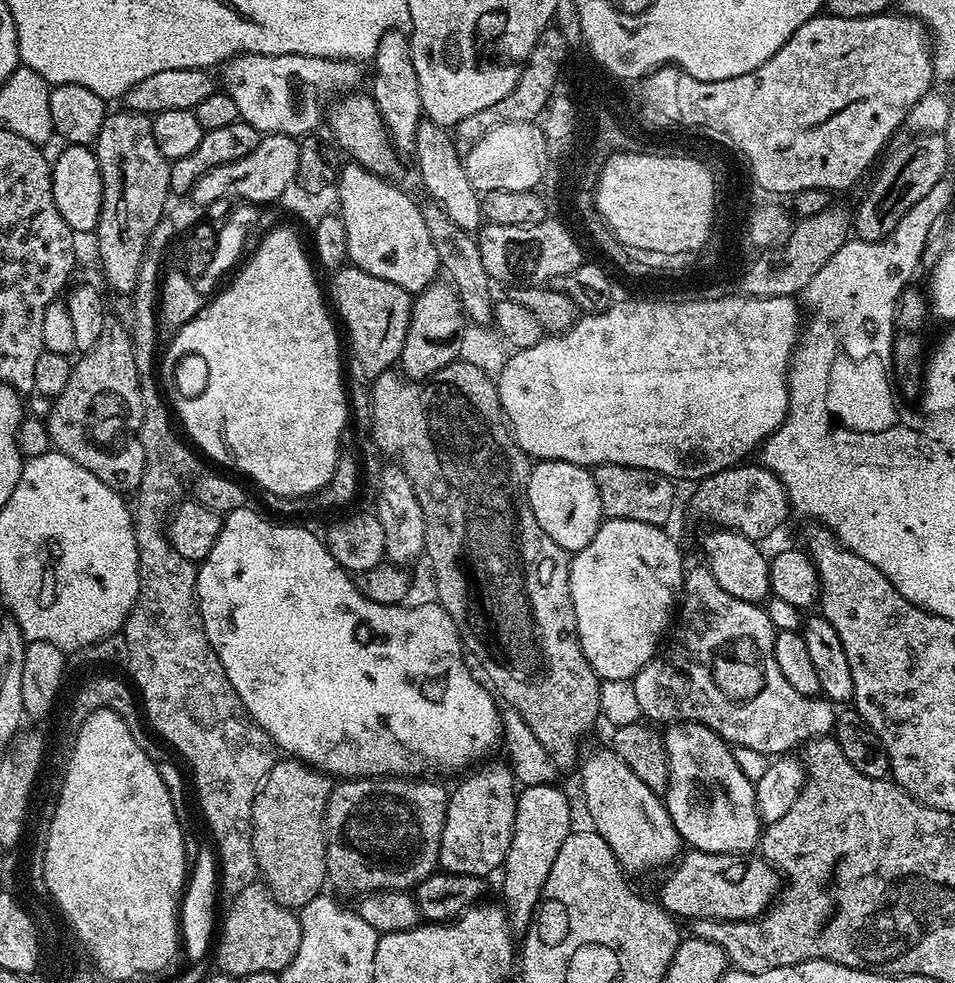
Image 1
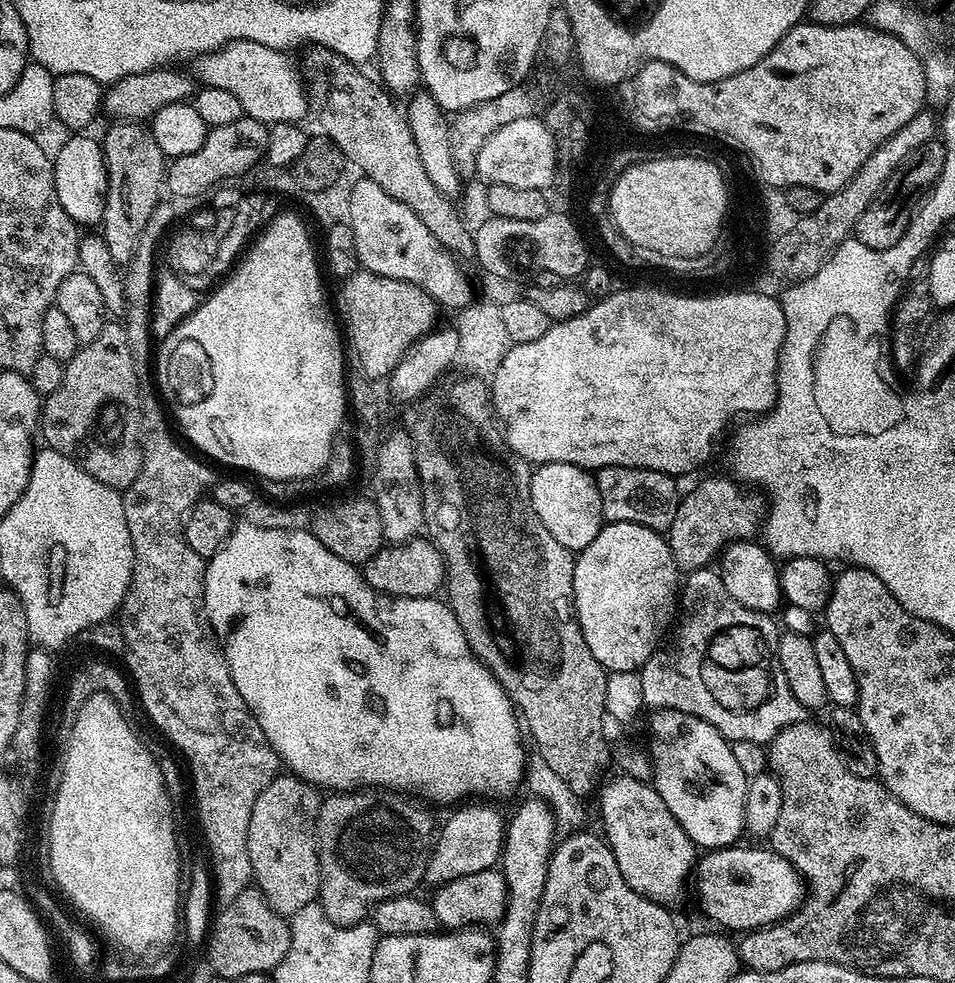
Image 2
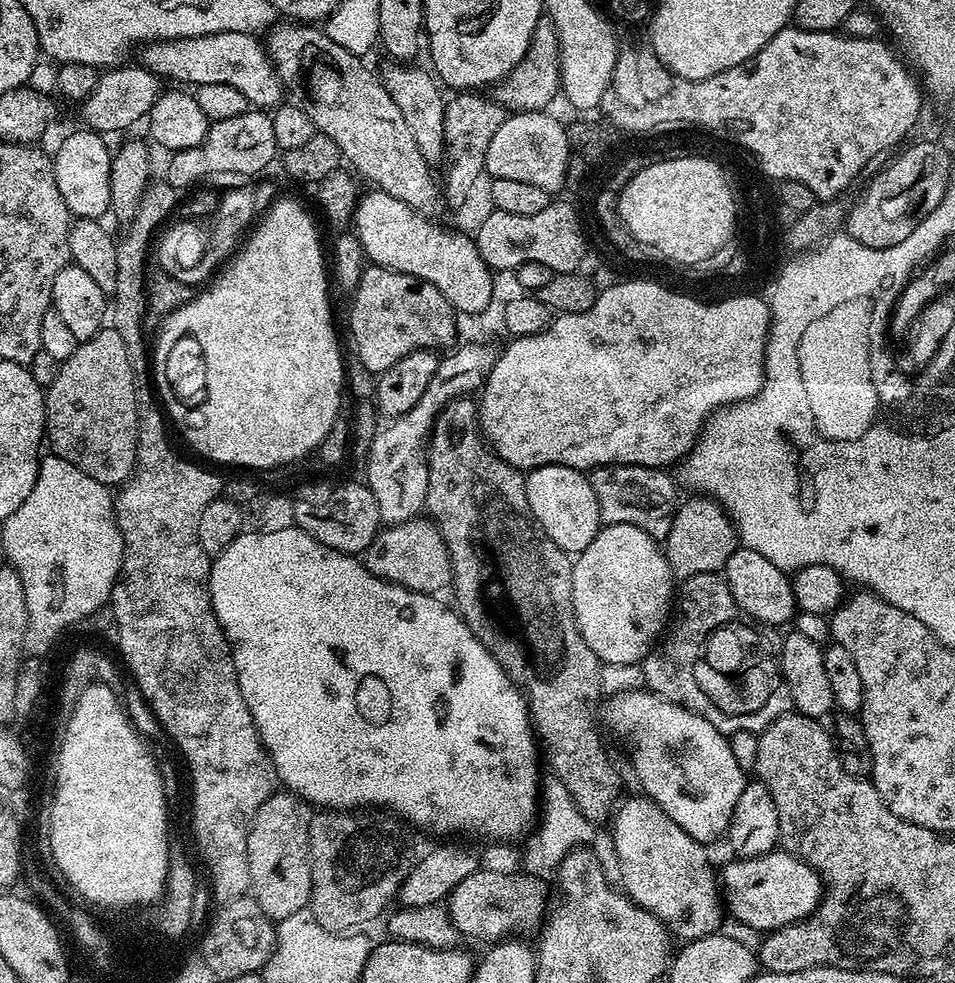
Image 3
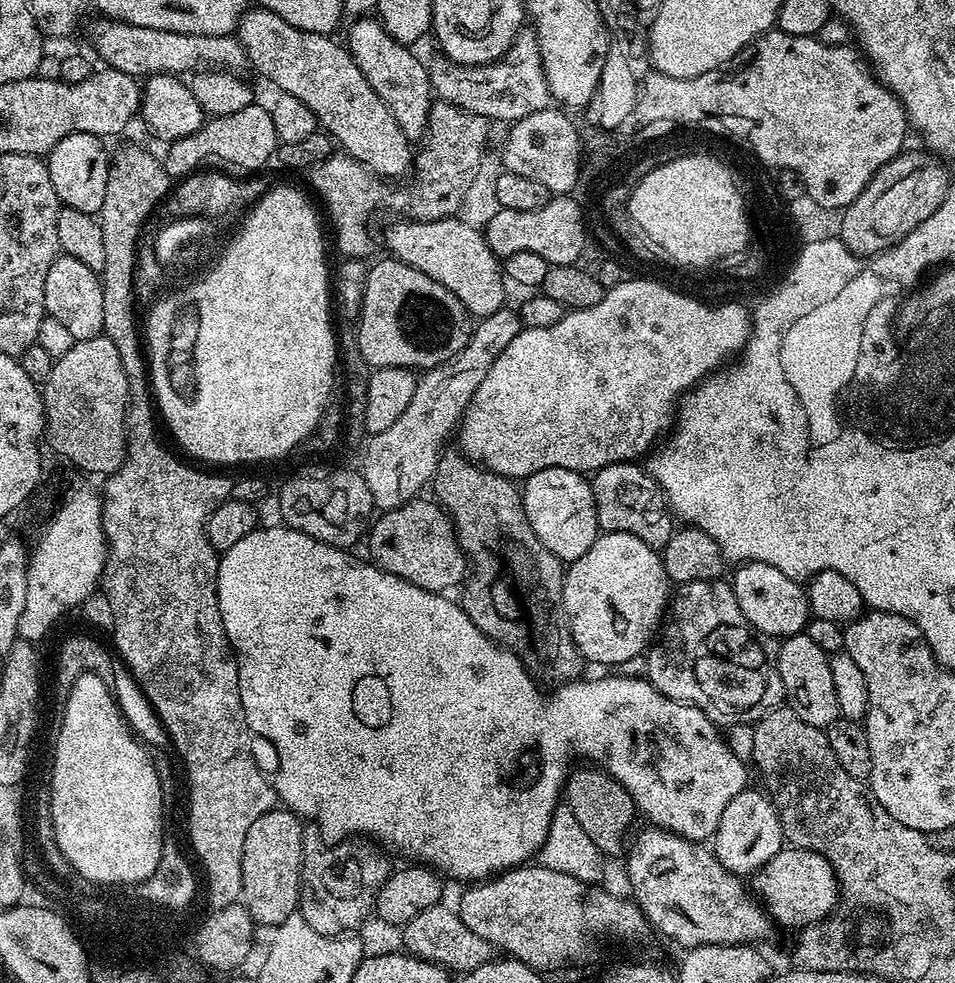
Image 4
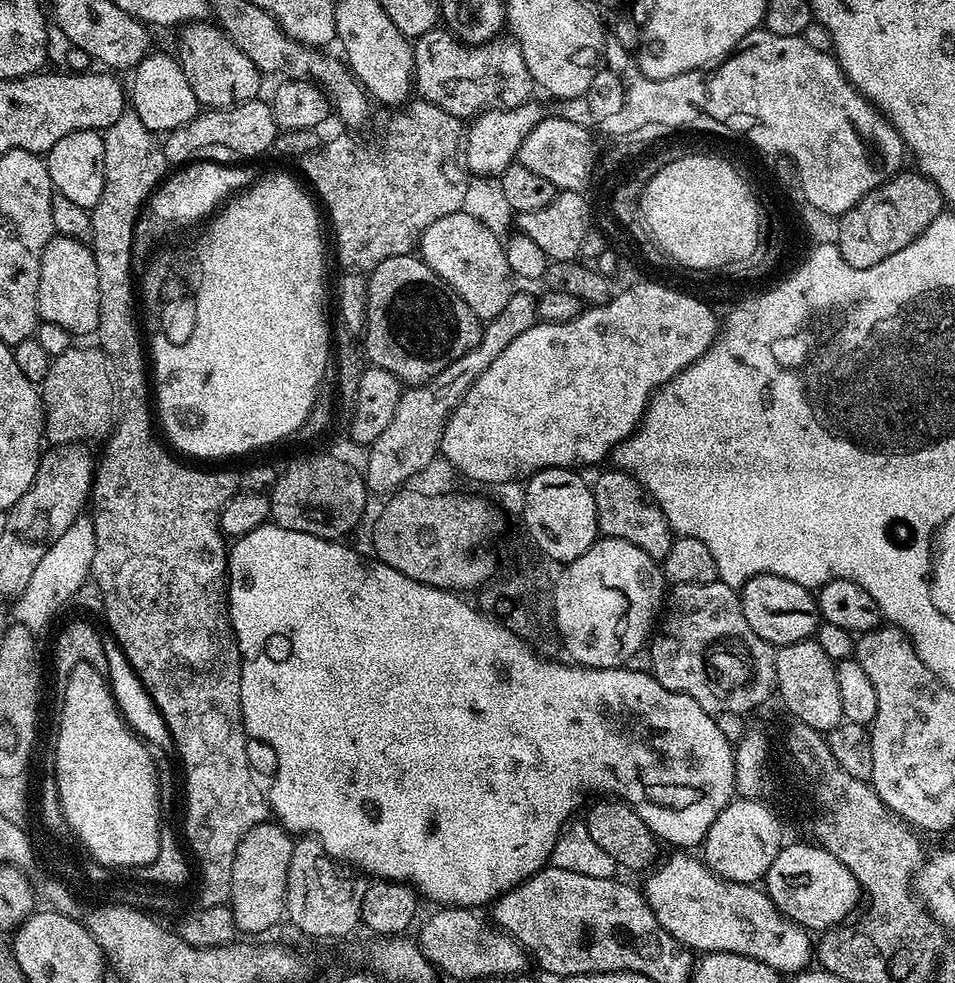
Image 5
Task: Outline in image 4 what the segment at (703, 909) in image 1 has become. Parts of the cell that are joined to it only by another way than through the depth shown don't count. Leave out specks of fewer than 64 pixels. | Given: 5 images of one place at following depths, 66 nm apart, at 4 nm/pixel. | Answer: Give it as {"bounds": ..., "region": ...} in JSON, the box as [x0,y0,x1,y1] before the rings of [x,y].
{"bounds":[750,846,840,930],"region":[[[791,846],[781,848],[778,854],[774,854],[774,858],[770,858],[770,862],[766,862],[766,866],[754,873],[750,888],[764,911],[779,927],[781,924],[793,930],[808,928],[829,916],[840,896],[840,885],[836,882],[830,862],[822,858],[822,854]]]}

